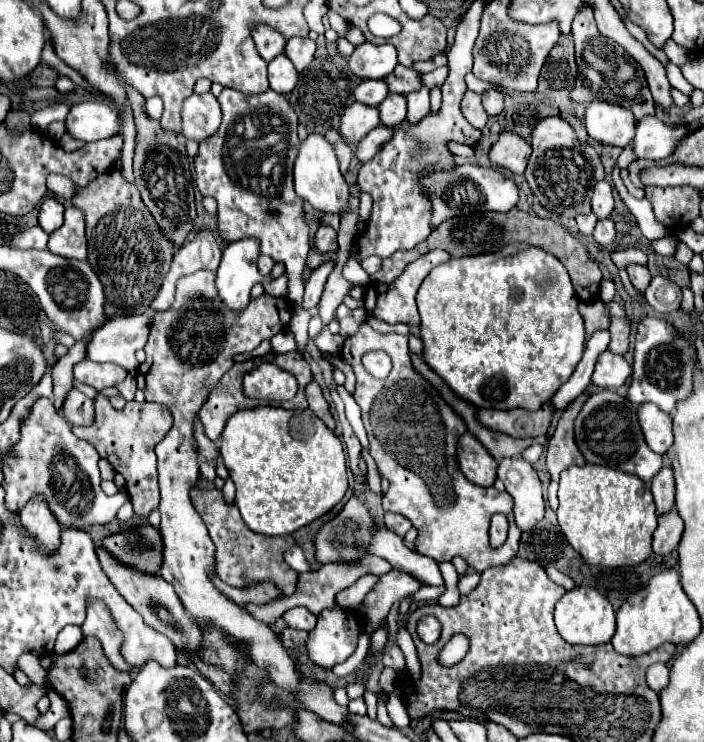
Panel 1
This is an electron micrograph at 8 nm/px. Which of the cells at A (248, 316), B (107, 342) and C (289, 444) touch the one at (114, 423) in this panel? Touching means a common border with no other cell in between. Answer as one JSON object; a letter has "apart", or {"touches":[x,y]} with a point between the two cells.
{"A":{"touches":[156,444]},"B":"apart","C":"apart"}

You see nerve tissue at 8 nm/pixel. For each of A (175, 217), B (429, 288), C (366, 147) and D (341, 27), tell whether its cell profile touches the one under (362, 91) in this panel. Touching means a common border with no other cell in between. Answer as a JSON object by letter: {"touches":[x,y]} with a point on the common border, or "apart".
{"A":"apart","B":"apart","C":"apart","D":"apart"}

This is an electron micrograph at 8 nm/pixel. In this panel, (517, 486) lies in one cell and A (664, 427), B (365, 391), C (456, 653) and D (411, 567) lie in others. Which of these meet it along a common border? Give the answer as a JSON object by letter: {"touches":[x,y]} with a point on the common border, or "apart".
{"A":"apart","B":{"touches":[512,510]},"C":"apart","D":"apart"}

